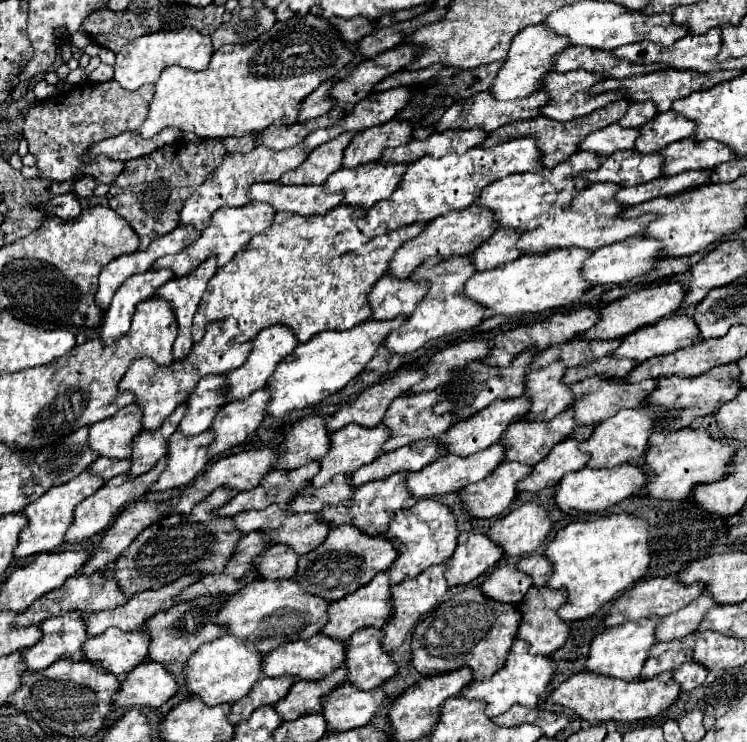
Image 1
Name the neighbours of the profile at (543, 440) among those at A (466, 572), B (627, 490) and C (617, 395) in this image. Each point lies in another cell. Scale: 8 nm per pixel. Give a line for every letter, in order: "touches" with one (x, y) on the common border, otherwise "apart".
A: apart
B: apart
C: touches (573, 415)

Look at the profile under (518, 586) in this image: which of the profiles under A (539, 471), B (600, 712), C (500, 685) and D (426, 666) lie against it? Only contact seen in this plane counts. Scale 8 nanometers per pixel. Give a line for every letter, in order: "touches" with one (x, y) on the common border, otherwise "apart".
A: apart
B: apart
C: apart
D: touches (494, 600)

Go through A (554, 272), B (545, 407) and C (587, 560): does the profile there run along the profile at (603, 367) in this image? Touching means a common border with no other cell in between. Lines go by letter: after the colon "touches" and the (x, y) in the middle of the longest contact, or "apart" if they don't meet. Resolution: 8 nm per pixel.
A: apart
B: touches (561, 379)
C: apart

